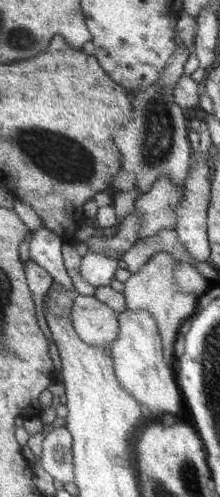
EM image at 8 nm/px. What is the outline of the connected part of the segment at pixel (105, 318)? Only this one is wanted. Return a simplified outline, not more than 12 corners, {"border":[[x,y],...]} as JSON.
{"border":[[74,295],[79,338],[106,349],[119,337],[119,312],[94,296]]}

